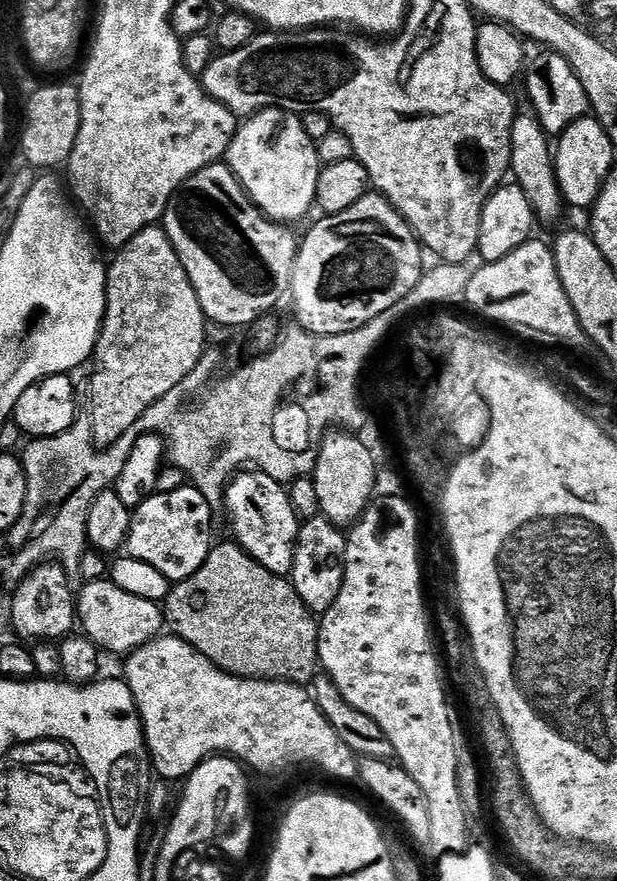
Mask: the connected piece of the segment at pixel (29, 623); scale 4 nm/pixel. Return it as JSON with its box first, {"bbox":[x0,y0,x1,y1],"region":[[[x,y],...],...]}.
{"bbox":[12,562,78,642],"region":[[[40,562],[19,585],[12,598],[12,628],[24,642],[60,642],[78,624],[76,615],[77,593],[72,592],[73,581],[59,562]]]}

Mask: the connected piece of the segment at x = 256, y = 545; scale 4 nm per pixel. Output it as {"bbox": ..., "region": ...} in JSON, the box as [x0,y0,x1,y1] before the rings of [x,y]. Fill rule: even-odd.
{"bbox":[224,470,302,577],"region":[[[259,470],[237,471],[224,494],[226,517],[232,523],[235,543],[250,558],[257,560],[276,576],[291,577],[296,561],[296,549],[302,535],[302,517],[294,510],[288,497],[288,488],[270,474]]]}

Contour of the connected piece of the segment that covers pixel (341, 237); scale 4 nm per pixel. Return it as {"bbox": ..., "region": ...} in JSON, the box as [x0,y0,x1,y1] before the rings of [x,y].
{"bbox":[290,194,423,336],"region":[[[369,194],[342,214],[319,219],[299,241],[290,289],[297,325],[303,331],[333,336],[358,330],[399,304],[421,280],[423,247],[384,196]]]}

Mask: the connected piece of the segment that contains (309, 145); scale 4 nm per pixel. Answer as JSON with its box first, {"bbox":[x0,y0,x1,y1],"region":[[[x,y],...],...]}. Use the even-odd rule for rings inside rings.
{"bbox":[226,108,322,226],"region":[[[265,108],[255,116],[247,117],[237,127],[228,147],[226,163],[241,186],[247,190],[249,198],[269,220],[292,226],[295,225],[295,220],[300,220],[308,211],[313,211],[316,203],[318,174],[322,167],[316,145],[317,141],[306,134],[303,119],[297,113],[287,112],[285,108]]]}

